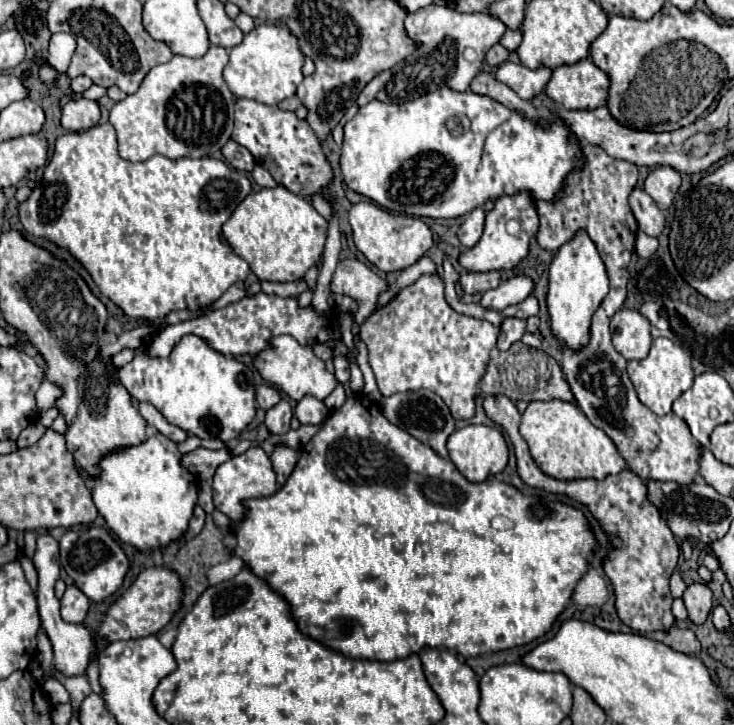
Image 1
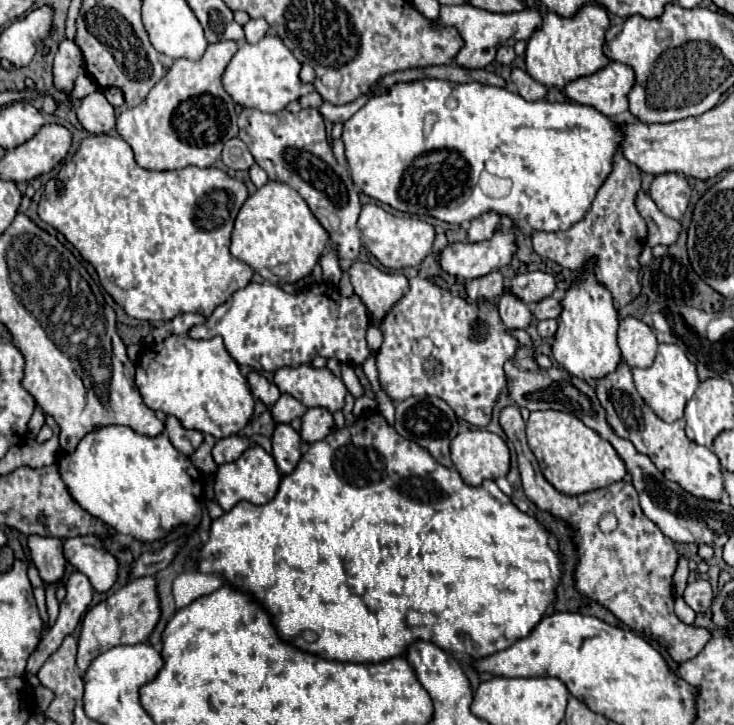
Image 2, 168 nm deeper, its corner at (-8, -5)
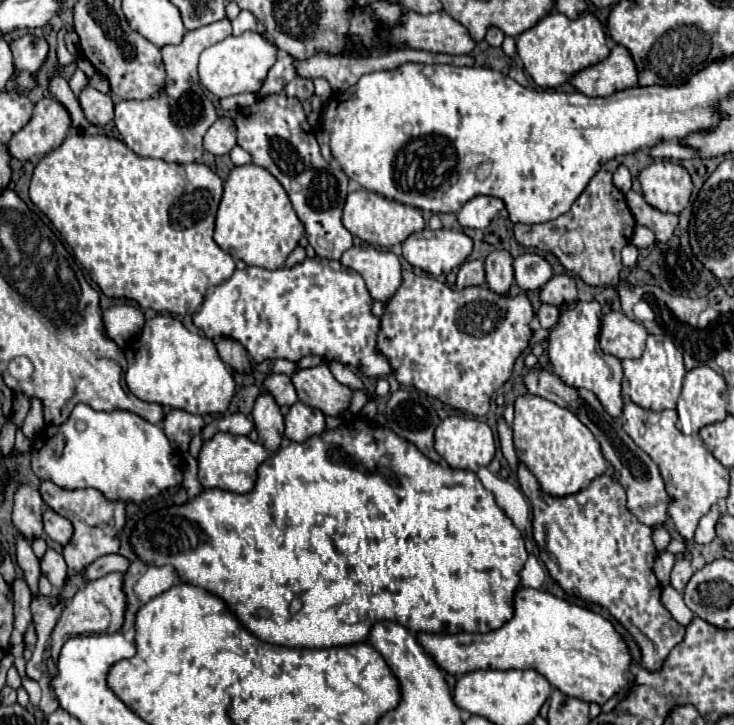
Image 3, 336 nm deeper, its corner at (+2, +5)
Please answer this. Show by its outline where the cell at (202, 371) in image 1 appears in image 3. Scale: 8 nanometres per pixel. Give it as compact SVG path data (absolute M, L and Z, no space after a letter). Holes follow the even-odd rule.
M155 316L147 320L141 336L125 348L125 356L129 362L125 382L129 390L145 402L205 416L227 412L235 394L233 374L219 358L213 340L189 332L175 318Z

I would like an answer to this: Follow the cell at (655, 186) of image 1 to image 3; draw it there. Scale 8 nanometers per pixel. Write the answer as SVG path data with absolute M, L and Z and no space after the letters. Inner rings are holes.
M657 160L641 170L641 190L645 200L661 210L679 214L691 198L691 176L679 164Z

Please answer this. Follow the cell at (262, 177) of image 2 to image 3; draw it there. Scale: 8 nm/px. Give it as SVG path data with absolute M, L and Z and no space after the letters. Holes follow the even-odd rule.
M235 146L229 156L231 156L231 162L233 162L235 166L243 166L243 164L249 164L249 162L251 162L251 154L245 152L241 146Z

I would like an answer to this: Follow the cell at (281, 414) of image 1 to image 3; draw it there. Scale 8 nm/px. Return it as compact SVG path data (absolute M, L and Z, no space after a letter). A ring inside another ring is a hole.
M271 374L263 382L263 392L271 394L279 406L291 406L297 402L295 388L291 384L291 378L285 374Z

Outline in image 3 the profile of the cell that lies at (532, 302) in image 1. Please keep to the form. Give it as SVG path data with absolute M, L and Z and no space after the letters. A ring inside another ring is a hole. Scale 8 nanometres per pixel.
M553 276L543 288L541 288L541 294L539 294L541 302L545 304L551 304L551 306L561 306L563 302L569 302L573 304L575 298L577 298L577 288L575 288L575 282L569 278L569 276Z

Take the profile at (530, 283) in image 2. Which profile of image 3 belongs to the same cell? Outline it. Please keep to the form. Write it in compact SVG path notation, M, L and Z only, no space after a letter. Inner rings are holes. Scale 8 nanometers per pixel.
M521 254L513 260L515 282L521 290L537 290L541 288L551 276L553 270L549 262L537 254Z

